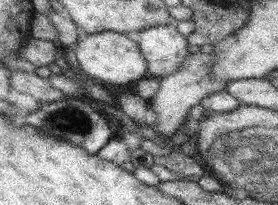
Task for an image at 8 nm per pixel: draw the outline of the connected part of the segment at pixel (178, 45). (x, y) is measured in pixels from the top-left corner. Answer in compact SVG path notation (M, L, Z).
M175 23L151 26L138 32L138 48L152 77L163 77L181 66L188 52L187 37L176 31Z

